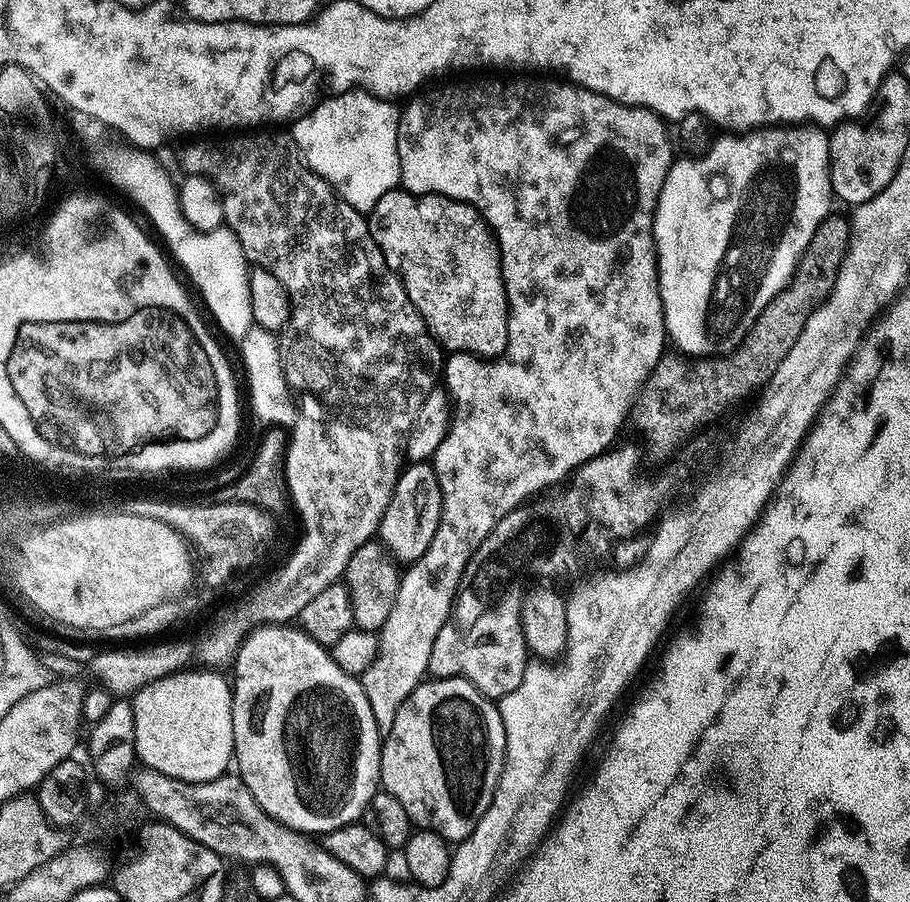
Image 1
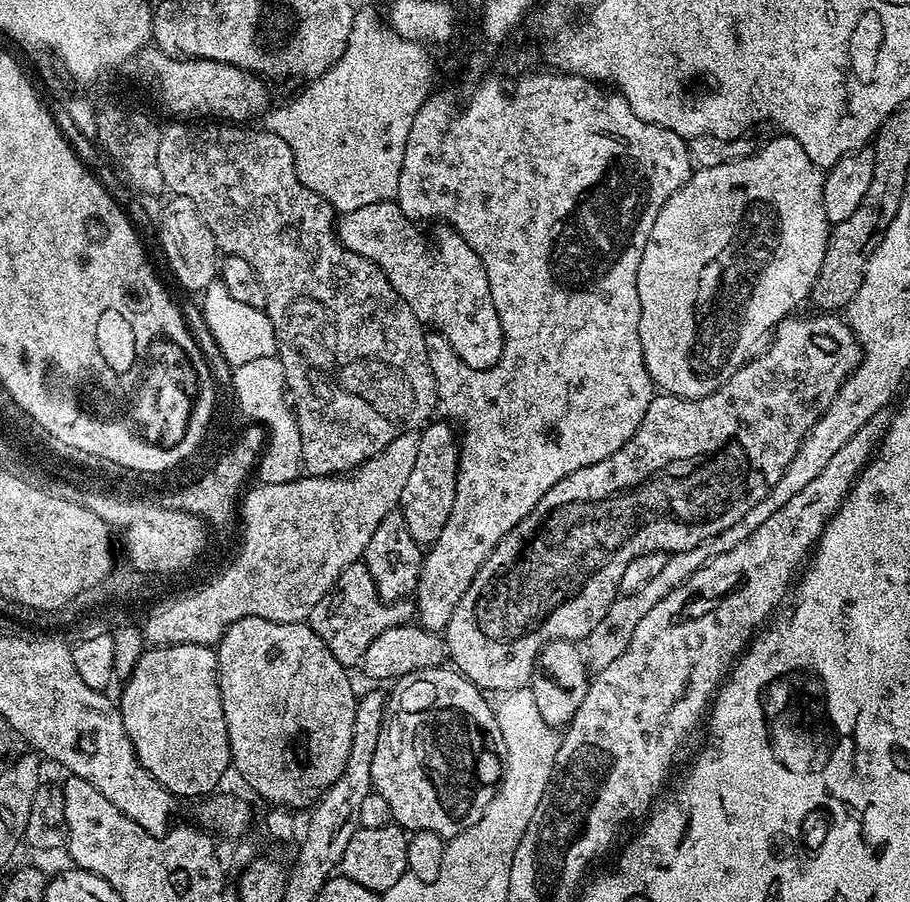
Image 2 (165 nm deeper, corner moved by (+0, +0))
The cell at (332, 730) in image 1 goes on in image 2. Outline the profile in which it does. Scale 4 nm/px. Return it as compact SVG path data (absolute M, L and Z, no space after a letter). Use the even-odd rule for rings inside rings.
M257 616L242 618L229 626L215 649L215 653L220 678L222 714L226 718L228 745L232 751L231 767L237 768L241 778L262 799L269 800L269 805L295 810L294 808L304 807L307 809L315 804L327 788L334 786L334 782L338 782L338 774L342 774L342 770L346 770L346 758L350 755L350 738L354 738L354 710L356 709L358 692L352 689L352 680L348 677L349 669L340 664L338 658L334 658L334 654L330 654L330 650L326 650L326 642L322 642L322 638L318 638L318 634L314 634L314 630L308 627L307 623L279 624Z

